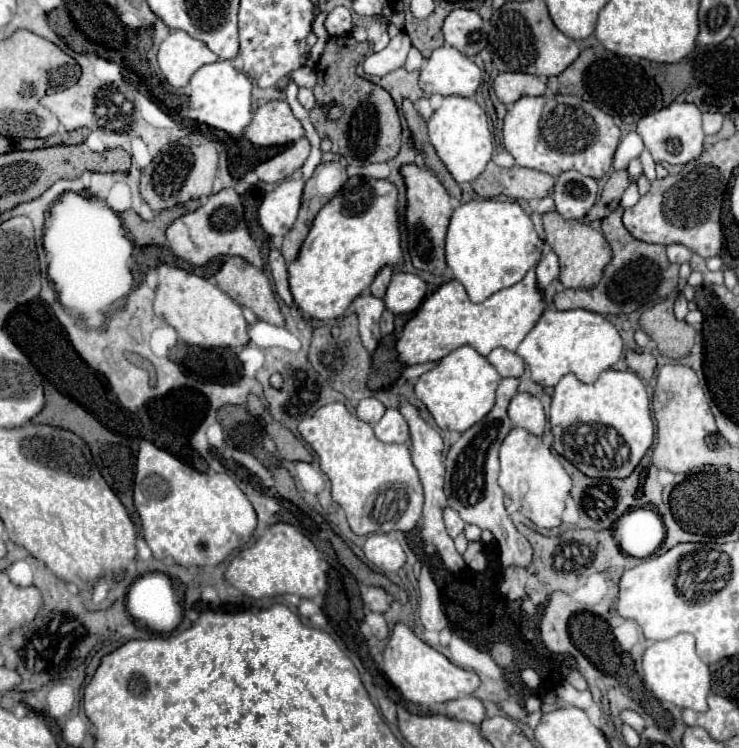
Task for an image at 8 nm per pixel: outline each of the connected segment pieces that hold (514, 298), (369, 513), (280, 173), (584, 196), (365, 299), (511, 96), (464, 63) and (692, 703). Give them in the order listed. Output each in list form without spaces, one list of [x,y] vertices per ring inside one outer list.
[[[530,270],[518,284],[492,294],[482,304],[470,302],[464,286],[458,280],[450,280],[430,294],[406,322],[396,342],[400,362],[406,366],[436,362],[460,346],[472,346],[482,356],[488,356],[498,346],[514,352],[524,336],[536,326],[544,306],[544,292],[538,288],[535,270]]]
[[[342,402],[326,404],[318,408],[312,416],[304,418],[298,426],[302,438],[312,446],[312,450],[320,458],[322,472],[332,482],[332,498],[342,506],[346,512],[348,524],[354,534],[376,534],[376,532],[410,532],[416,522],[422,516],[422,484],[418,478],[418,472],[412,464],[410,450],[406,444],[384,444],[374,436],[374,430],[370,424],[358,420]]]
[[[300,138],[298,142],[290,144],[282,154],[278,154],[278,156],[262,162],[256,168],[256,176],[262,182],[278,184],[284,178],[292,176],[296,170],[300,170],[304,166],[308,154],[310,154],[310,142],[308,142],[308,138]]]
[[[568,170],[558,176],[552,198],[558,214],[582,220],[596,202],[596,180],[582,176],[576,170]]]
[[[364,292],[354,300],[352,306],[356,308],[356,316],[360,322],[362,344],[368,350],[368,354],[372,354],[380,342],[380,316],[384,312],[384,302]]]
[[[500,72],[494,80],[494,92],[502,104],[514,104],[522,96],[546,96],[546,78],[522,74],[522,72]]]
[[[452,46],[436,48],[420,70],[420,88],[426,94],[472,98],[480,82],[482,74],[474,60]]]
[[[678,634],[664,642],[654,642],[642,660],[646,688],[662,702],[672,702],[680,708],[692,708],[696,712],[706,712],[706,696],[710,692],[710,670],[698,658],[692,634]]]

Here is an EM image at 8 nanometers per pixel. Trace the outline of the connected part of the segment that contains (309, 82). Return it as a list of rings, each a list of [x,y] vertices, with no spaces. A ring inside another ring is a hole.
[[[300,66],[298,70],[292,70],[292,72],[288,74],[288,78],[290,78],[294,84],[306,86],[306,88],[312,88],[312,86],[316,84],[316,74],[314,74],[314,70],[308,68],[308,66]]]

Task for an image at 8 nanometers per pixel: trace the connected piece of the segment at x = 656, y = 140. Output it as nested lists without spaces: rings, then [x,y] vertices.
[[[670,104],[668,108],[662,108],[660,112],[648,114],[638,122],[638,134],[644,140],[644,146],[650,150],[652,158],[656,162],[668,162],[668,164],[688,164],[696,160],[702,154],[702,114],[694,104]]]

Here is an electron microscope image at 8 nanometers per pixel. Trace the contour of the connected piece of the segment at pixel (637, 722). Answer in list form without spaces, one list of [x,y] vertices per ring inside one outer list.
[[[624,710],[624,712],[622,712],[622,720],[624,720],[628,726],[632,726],[636,732],[642,732],[642,730],[646,728],[644,718],[642,718],[640,714],[632,712],[632,710]]]

